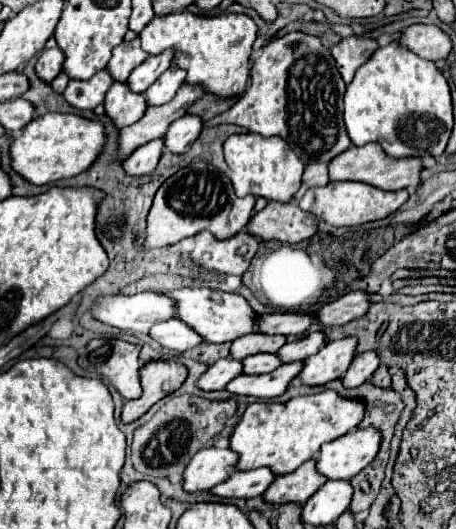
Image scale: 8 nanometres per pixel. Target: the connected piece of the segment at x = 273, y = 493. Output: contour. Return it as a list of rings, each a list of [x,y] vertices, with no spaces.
[[[308,460],[294,472],[276,476],[262,498],[268,504],[304,504],[304,500],[308,500],[324,482],[326,480],[316,472],[314,460]]]

